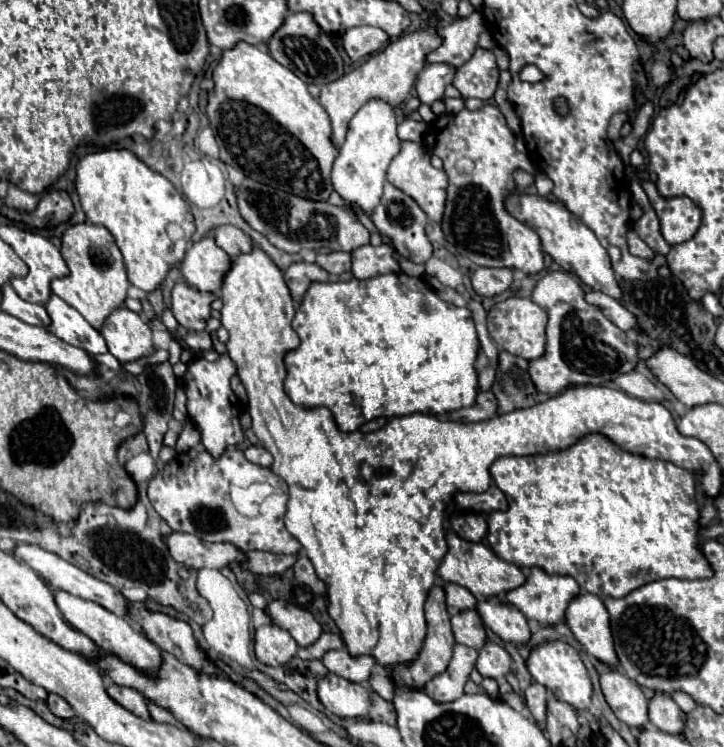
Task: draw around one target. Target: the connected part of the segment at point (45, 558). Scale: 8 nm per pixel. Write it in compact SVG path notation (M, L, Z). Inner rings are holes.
M16 544L10 552L12 552L12 556L16 556L18 560L26 562L34 572L38 572L38 574L44 578L44 582L46 582L54 592L64 590L64 592L74 594L74 596L80 596L80 598L84 598L84 600L96 602L96 604L104 606L106 610L110 610L110 612L114 612L114 614L118 614L118 616L124 616L124 614L126 614L128 600L126 600L118 590L114 590L110 584L104 584L102 580L98 580L98 578L86 574L86 572L80 570L78 566L74 566L74 564L62 560L60 556L56 556L56 554L52 554L52 552L44 550L44 548L40 548L40 546L36 546L36 544Z

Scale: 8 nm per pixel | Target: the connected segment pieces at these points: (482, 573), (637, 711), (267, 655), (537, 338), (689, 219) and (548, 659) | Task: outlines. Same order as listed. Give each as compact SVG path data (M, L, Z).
M446 534L446 542L448 542L448 552L446 552L446 556L438 568L438 576L444 582L454 582L454 584L468 588L478 600L486 600L488 596L504 594L504 592L524 584L524 580L526 580L524 570L498 558L490 546L486 546L482 542L462 540L456 534Z
M596 660L594 666L600 674L600 686L606 702L610 704L616 718L626 722L632 730L642 730L648 724L648 700L640 686L610 664Z
M266 624L254 634L254 652L262 664L282 666L296 654L296 650L296 640L274 624Z
M508 298L494 304L488 312L488 334L506 352L526 360L536 360L546 352L546 322L548 314L530 298Z
M636 178L638 184L644 188L644 192L648 194L652 208L656 210L658 218L660 218L660 228L662 228L662 236L668 240L668 244L676 244L678 240L690 240L696 232L696 228L700 226L700 210L696 208L696 204L692 204L692 200L688 198L672 198L672 200L664 200L654 182L646 182Z
M552 640L552 642L544 642L540 644L538 648L534 648L526 660L526 666L528 666L528 672L532 674L532 678L550 688L558 700L564 700L568 702L570 706L574 708L588 708L590 704L590 696L592 696L592 682L590 682L590 676L586 672L586 666L582 664L580 660L580 654L576 652L576 648L572 648L570 644L566 642L560 642L560 640Z

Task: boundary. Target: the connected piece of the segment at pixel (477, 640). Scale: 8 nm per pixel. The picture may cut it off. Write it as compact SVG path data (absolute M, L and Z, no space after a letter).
M464 610L456 616L452 616L452 632L458 644L470 646L470 648L480 648L486 642L486 632L480 616L476 610Z

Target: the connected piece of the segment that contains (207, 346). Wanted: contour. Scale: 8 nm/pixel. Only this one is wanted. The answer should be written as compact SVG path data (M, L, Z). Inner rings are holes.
M188 332L184 342L194 350L212 350L212 338L208 332Z

